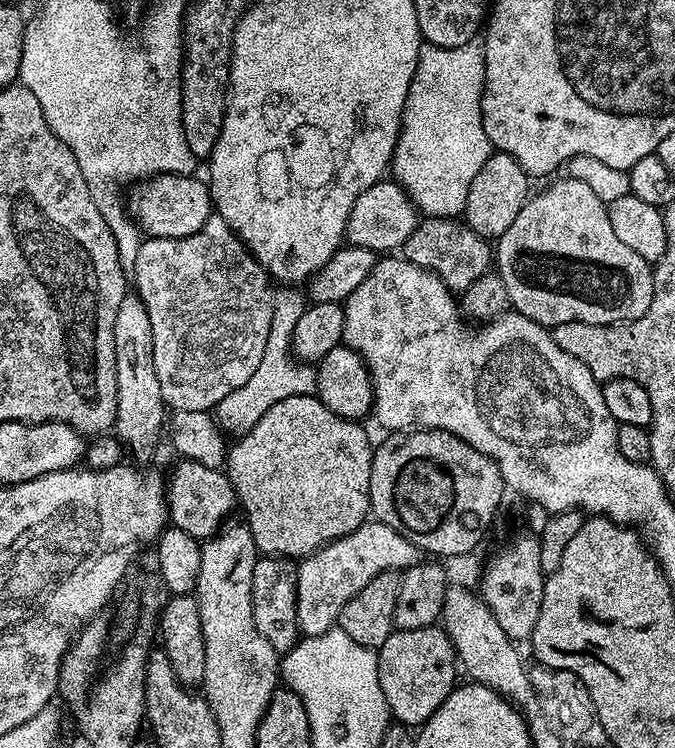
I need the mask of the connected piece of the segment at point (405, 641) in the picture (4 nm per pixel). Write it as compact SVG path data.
M433 626L418 630L394 630L386 642L376 652L378 662L378 682L382 682L382 694L386 694L386 706L391 719L400 726L422 726L446 702L446 698L457 687L458 661L456 650L443 627Z

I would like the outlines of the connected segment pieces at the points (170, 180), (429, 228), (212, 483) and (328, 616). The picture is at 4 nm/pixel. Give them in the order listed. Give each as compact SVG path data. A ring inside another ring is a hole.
M167 172L161 176L149 176L139 181L136 188L126 196L126 211L136 221L141 233L149 237L182 238L202 230L202 226L213 215L214 205L209 185L199 175L179 176Z
M429 216L421 219L417 223L414 234L410 234L410 238L406 238L402 256L403 259L414 262L414 266L434 273L447 288L452 289L456 294L462 294L471 284L478 282L478 278L486 275L494 264L493 245L474 230L470 230L467 224L450 216Z
M183 458L175 462L177 464L172 468L172 480L170 476L166 484L168 519L171 527L186 530L190 538L203 542L215 536L231 517L228 515L237 511L236 491L227 475L219 468L202 466L202 462Z
M369 519L358 530L330 542L313 556L303 557L296 570L296 605L298 626L305 637L321 636L337 627L342 606L358 590L365 588L378 574L400 572L421 563L422 552L411 544L402 533L379 520Z

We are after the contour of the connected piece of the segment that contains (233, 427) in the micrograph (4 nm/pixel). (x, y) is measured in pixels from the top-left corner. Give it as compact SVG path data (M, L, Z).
M280 286L272 293L272 322L270 338L266 340L266 354L262 354L262 362L258 362L258 370L250 374L246 386L238 386L234 394L226 394L222 402L214 409L214 419L221 432L232 438L244 436L274 406L286 398L295 396L311 396L316 391L316 369L311 363L297 362L292 354L292 335L298 318L302 318L306 307L306 296L303 291L292 286Z

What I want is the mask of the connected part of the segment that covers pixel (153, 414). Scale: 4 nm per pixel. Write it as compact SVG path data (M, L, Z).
M125 294L114 317L114 358L118 378L118 406L114 432L140 460L148 460L160 440L160 427L166 424L162 385L154 371L154 342L150 334L150 314L135 294Z

